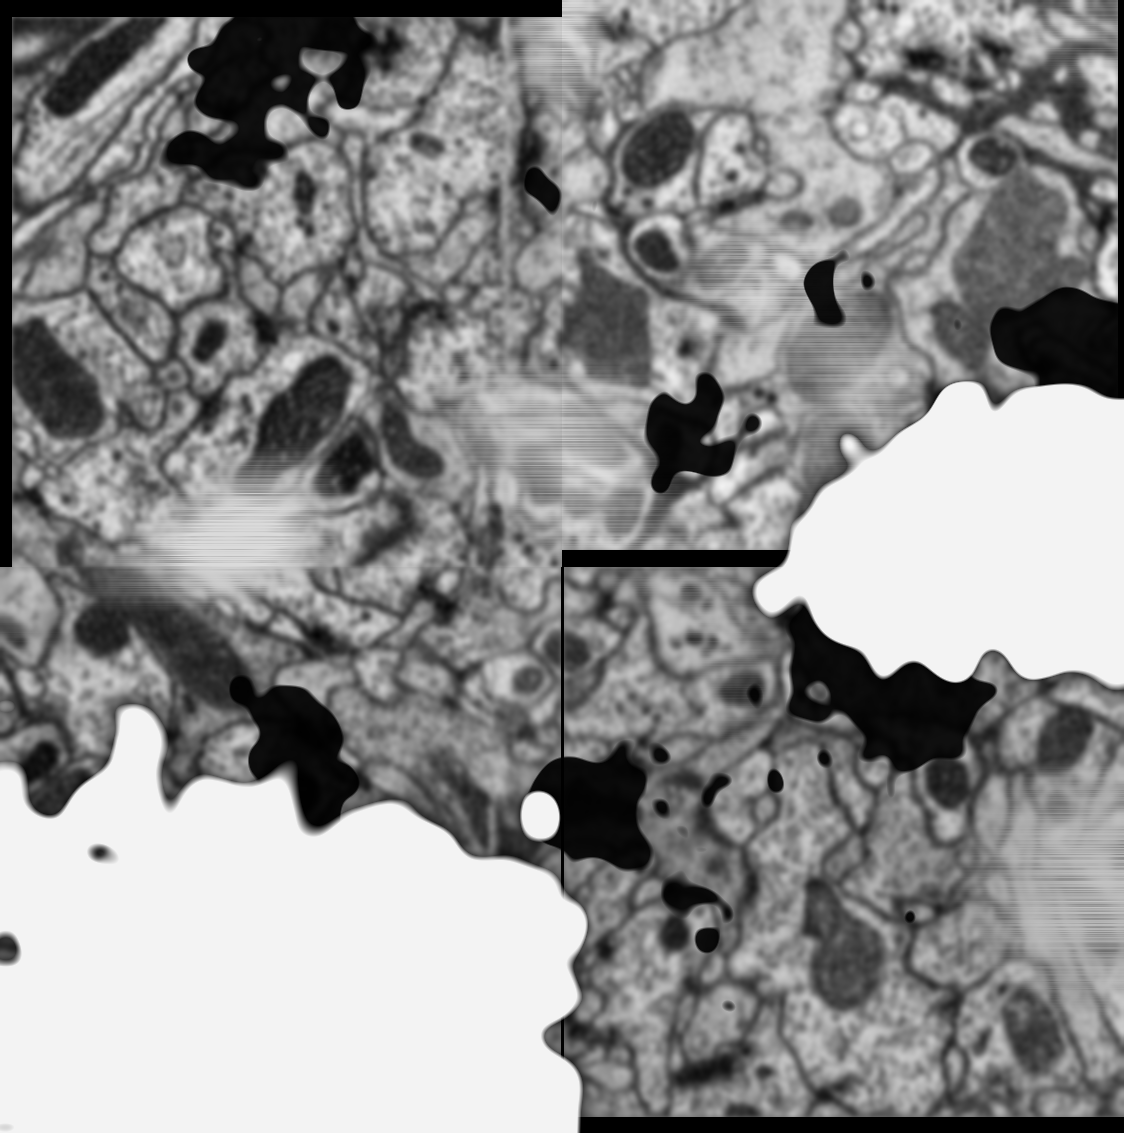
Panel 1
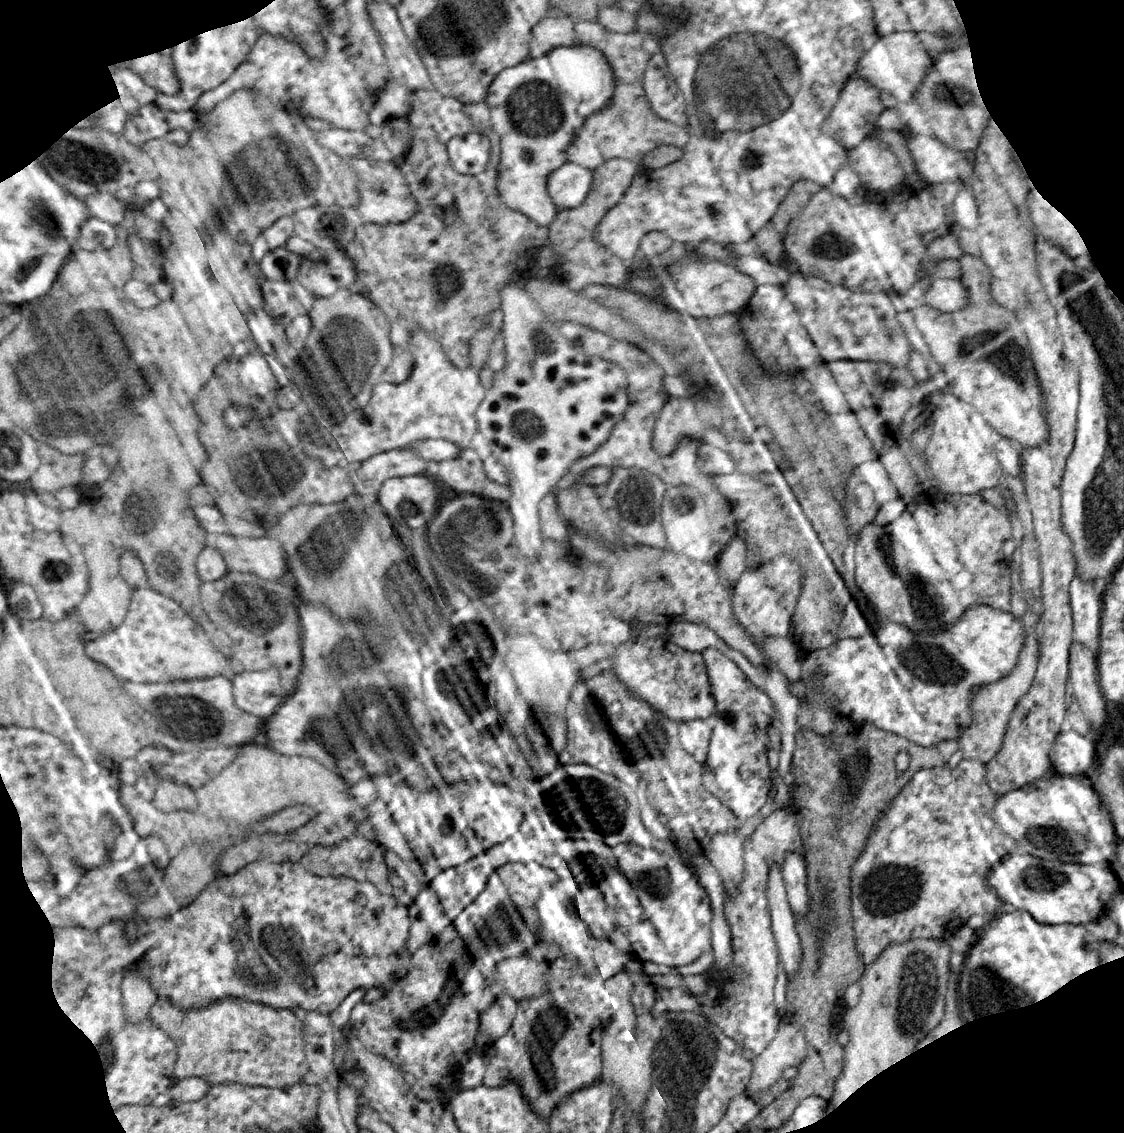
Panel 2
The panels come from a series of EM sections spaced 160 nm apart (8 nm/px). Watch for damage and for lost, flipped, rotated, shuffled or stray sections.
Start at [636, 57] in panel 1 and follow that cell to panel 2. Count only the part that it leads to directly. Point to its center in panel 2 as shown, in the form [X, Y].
[170, 795]

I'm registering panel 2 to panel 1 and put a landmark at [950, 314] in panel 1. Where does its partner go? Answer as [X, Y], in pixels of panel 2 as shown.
[158, 382]

